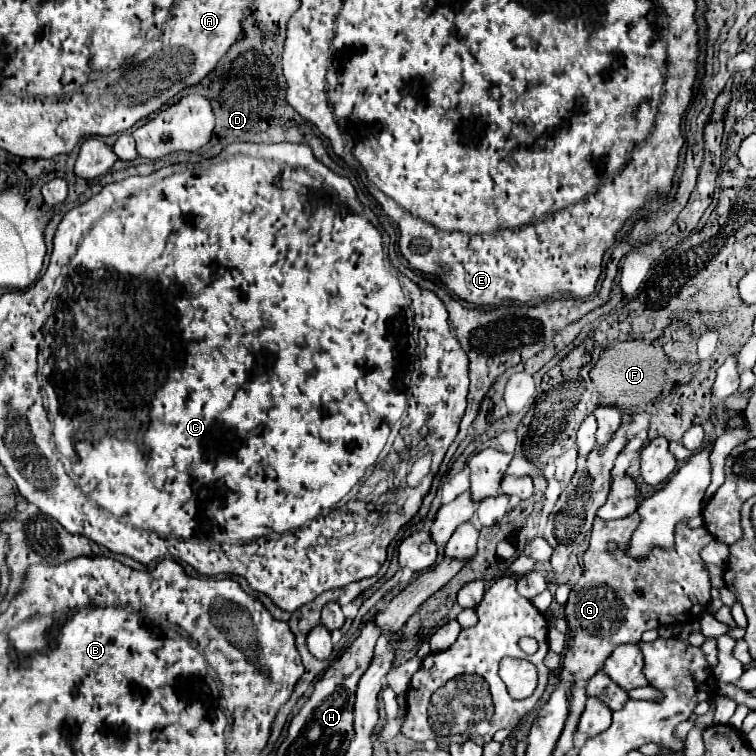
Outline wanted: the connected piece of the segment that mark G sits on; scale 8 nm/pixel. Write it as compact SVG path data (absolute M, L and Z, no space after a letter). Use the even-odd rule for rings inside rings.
M638 514L622 520L594 520L590 546L584 554L586 570L572 586L566 602L570 638L560 672L562 682L588 682L598 670L602 670L602 662L606 662L616 646L638 644L646 630L696 620L710 604L712 586L700 550L714 540L712 534L704 526L690 530L686 524L678 524L674 548L652 550L646 560L636 562L624 552L624 548L638 522ZM608 540L616 540L620 548L608 552Z

